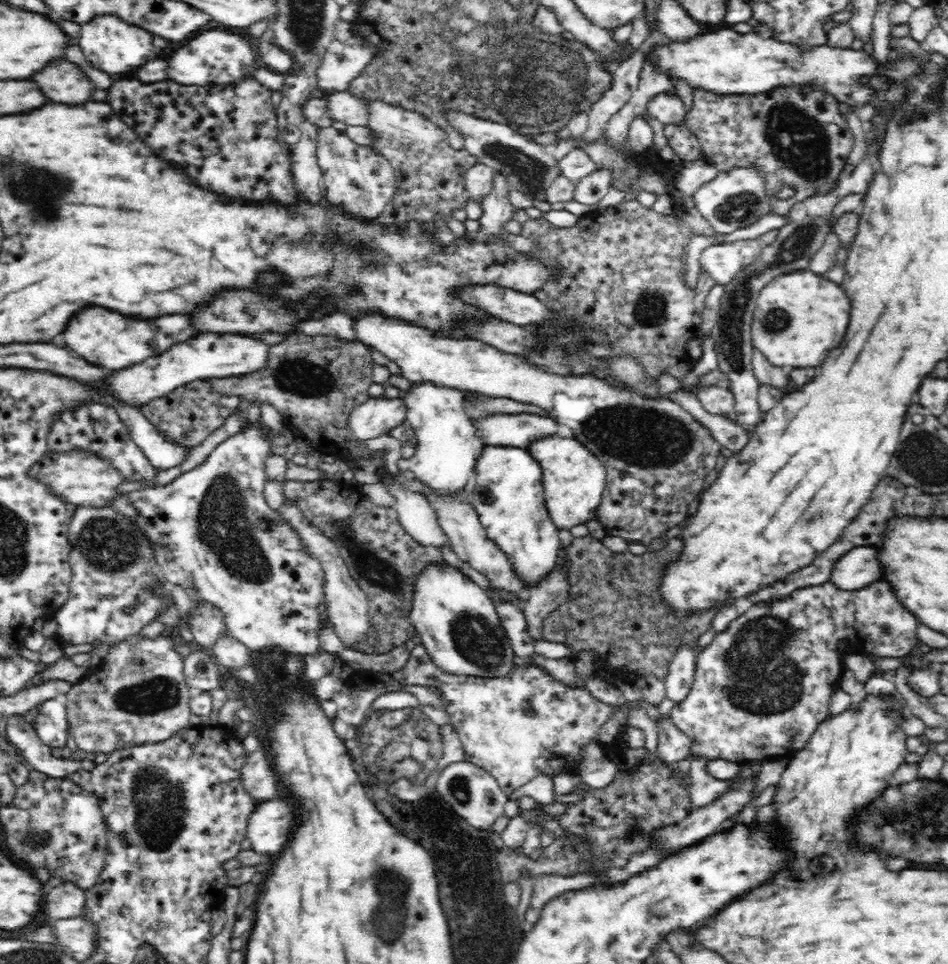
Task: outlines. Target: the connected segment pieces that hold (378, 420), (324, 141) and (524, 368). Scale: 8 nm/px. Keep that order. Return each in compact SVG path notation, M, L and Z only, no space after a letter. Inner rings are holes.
M371 397L351 414L352 433L360 441L389 435L400 428L408 418L408 400L399 398Z
M329 126L319 128L317 157L327 190L325 197L334 199L336 203L347 204L349 209L367 218L377 218L377 214L392 198L397 179L393 164L382 151L376 150L374 145L356 144L344 130Z
M364 318L364 322L356 322L354 327L360 342L376 348L396 362L403 376L414 385L434 385L462 394L510 398L519 404L536 406L556 423L570 427L574 431L574 439L591 450L605 467L608 480L596 519L605 528L608 537L618 536L627 542L648 546L653 539L664 536L670 528L685 522L688 505L702 494L702 482L715 469L723 448L704 424L676 402L662 397L644 397L619 381L611 382L592 372L575 374L574 371L566 371L559 374L548 370L540 362L526 359L524 355L508 354L480 340L452 342L448 338L428 338L424 330L400 326L400 322L380 322L380 318Z

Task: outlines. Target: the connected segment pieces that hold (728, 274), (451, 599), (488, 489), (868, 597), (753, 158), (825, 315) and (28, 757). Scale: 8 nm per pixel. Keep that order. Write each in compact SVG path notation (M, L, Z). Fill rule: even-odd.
M761 237L711 245L701 252L699 263L716 279L718 285L725 285L756 261L767 245Z
M454 567L428 569L418 582L415 602L411 610L412 622L415 623L416 638L427 647L433 661L442 670L450 674L464 674L470 677L498 678L506 676L512 669L513 648L504 634L500 619L494 611L488 595L474 581L461 574Z
M482 444L477 451L477 460L474 475L470 486L470 501L479 521L487 530L488 537L496 542L496 545L508 555L515 566L518 566L519 574L522 574L530 584L547 576L546 572L554 566L556 554L561 548L558 527L551 519L547 500L544 494L544 468L534 453L526 447L508 446L508 444Z
M829 579L793 590L780 601L759 602L730 619L698 653L692 687L684 698L674 701L670 717L693 738L691 753L741 764L785 759L804 746L816 724L829 714L831 693L838 688L844 669L838 640L845 638L856 653L907 658L918 640L918 626L920 620L902 604L888 582L844 590ZM791 609L797 611L789 616Z
M688 80L689 86L692 88L692 108L687 111L686 117L683 120L683 125L690 129L698 139L700 143L701 152L706 160L714 164L718 170L726 170L726 168L738 165L741 163L750 163L758 166L762 171L763 175L767 180L767 193L771 195L772 203L775 204L776 212L779 215L786 214L795 203L798 203L802 198L810 196L812 192L816 190L826 190L838 176L842 164L844 164L844 158L848 156L850 150L854 146L854 136L852 130L848 127L846 116L840 111L839 102L834 100L832 95L826 94L824 91L812 88L800 88L797 86L791 87L776 87L775 89L769 90L765 93L758 94L712 94L704 89L702 86L695 86L691 80ZM784 188L790 188L794 194L790 198L780 198L780 190Z
M809 268L781 274L760 291L753 312L753 346L776 366L820 366L828 352L842 342L850 312L850 298L832 279Z
M22 714L7 716L7 738L21 751L22 758L36 771L53 779L68 779L71 774L82 769L81 761L66 759L51 746L44 744L34 730L33 724L26 722Z

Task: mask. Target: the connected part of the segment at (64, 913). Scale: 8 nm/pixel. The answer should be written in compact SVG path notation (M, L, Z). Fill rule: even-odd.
M63 880L48 892L48 902L52 902L52 910L48 910L48 918L81 916L88 902L88 890L78 886L74 880Z

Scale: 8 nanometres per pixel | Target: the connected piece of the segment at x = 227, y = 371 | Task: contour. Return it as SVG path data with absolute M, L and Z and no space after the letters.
M216 332L200 333L197 337L180 340L177 345L171 347L159 357L152 357L139 365L115 371L109 382L111 388L122 401L128 401L136 407L142 403L148 403L150 399L169 394L175 388L204 378L234 377L240 374L248 374L266 368L271 356L271 345L259 340L240 336L232 333L222 334Z

